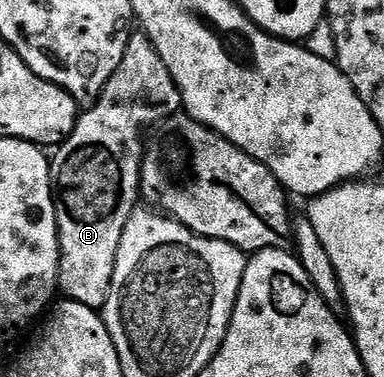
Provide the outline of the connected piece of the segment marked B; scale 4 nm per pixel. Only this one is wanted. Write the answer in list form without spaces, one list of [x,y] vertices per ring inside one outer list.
[[[144,32],[131,33],[120,68],[116,68],[98,101],[79,113],[73,134],[52,154],[50,176],[58,225],[58,288],[69,301],[97,311],[105,307],[112,288],[116,252],[120,248],[122,233],[140,202],[144,153],[142,129],[150,125],[153,127],[182,109],[182,93],[176,80],[172,80],[172,72],[168,72],[168,64],[160,60],[160,52],[156,52],[150,37]]]

